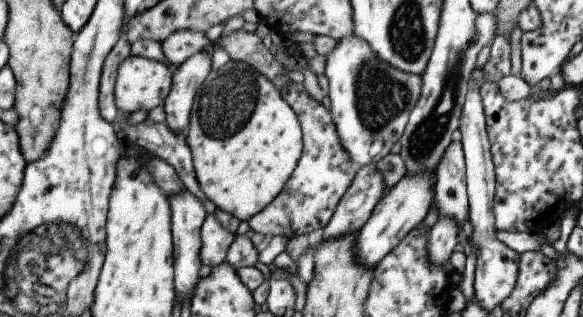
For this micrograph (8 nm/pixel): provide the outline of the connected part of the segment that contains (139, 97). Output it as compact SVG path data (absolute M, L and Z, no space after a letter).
M128 56L117 69L115 81L115 104L119 115L134 111L149 112L154 107L165 103L169 94L173 73L162 61L149 60L138 56Z

